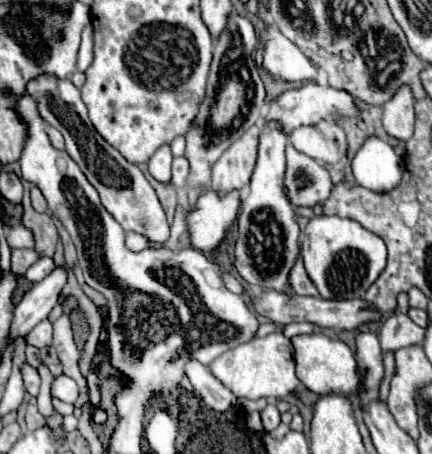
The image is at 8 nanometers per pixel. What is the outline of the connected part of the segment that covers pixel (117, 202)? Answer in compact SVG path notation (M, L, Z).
M40 75L38 79L28 83L28 93L38 101L42 119L46 119L52 127L56 127L64 135L68 155L78 163L88 181L98 189L102 205L124 227L124 231L142 233L148 237L152 245L166 243L170 227L152 185L136 165L124 161L124 157L120 157L120 153L116 153L116 149L112 149L112 145L108 145L96 133L96 129L92 129L80 91L68 79L60 81L48 75Z

